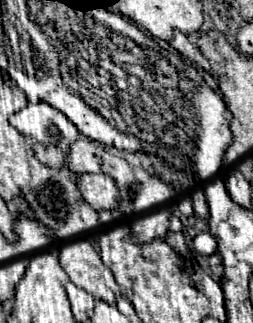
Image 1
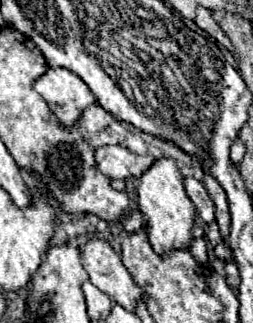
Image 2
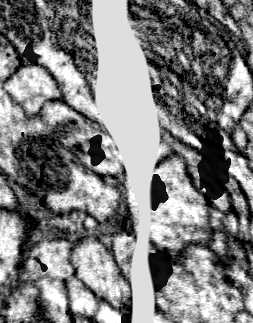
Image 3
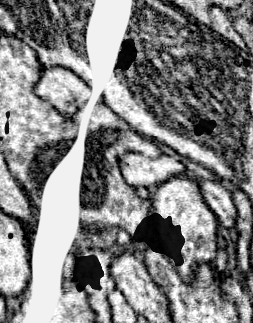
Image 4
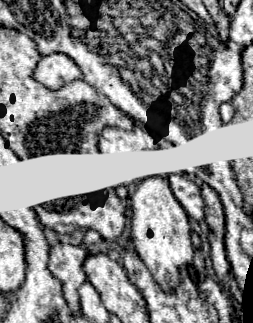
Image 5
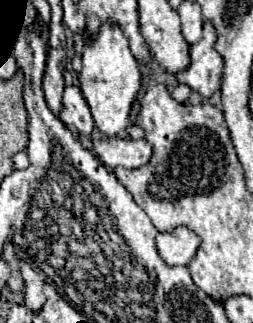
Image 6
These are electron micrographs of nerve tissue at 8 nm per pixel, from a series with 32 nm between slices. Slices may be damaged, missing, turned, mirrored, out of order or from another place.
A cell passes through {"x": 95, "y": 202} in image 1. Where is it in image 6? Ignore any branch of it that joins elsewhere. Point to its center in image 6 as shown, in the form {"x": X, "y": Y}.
{"x": 130, "y": 153}

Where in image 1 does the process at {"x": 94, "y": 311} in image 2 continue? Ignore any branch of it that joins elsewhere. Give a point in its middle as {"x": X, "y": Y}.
{"x": 83, "y": 304}

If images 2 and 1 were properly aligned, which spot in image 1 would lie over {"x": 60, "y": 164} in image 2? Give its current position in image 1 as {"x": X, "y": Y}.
{"x": 49, "y": 199}

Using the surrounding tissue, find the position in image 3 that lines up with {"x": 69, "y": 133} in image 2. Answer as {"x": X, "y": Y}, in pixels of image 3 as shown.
{"x": 36, "y": 131}

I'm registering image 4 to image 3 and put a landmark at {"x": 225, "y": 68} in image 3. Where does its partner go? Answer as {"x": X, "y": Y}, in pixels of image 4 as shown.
{"x": 241, "y": 85}

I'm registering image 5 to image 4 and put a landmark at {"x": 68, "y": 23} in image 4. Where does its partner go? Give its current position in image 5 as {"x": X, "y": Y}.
{"x": 71, "y": 16}

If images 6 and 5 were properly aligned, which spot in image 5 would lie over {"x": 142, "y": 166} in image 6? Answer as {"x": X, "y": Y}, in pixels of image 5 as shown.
{"x": 106, "y": 130}

